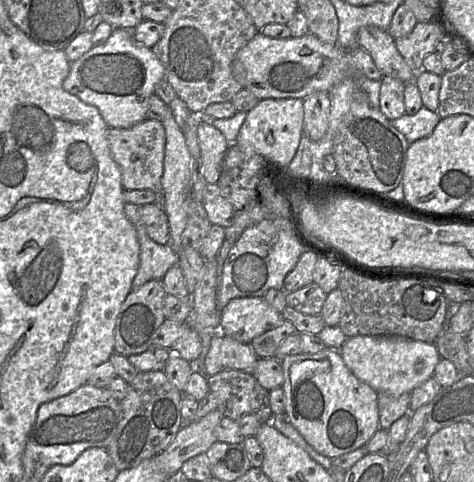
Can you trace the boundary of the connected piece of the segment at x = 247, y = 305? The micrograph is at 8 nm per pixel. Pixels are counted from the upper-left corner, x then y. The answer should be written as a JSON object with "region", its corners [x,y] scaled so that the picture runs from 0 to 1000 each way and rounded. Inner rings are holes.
{"region":[[[557,616],[494,618],[466,645],[464,691],[527,714],[536,701],[597,668],[595,649],[580,643]]]}

